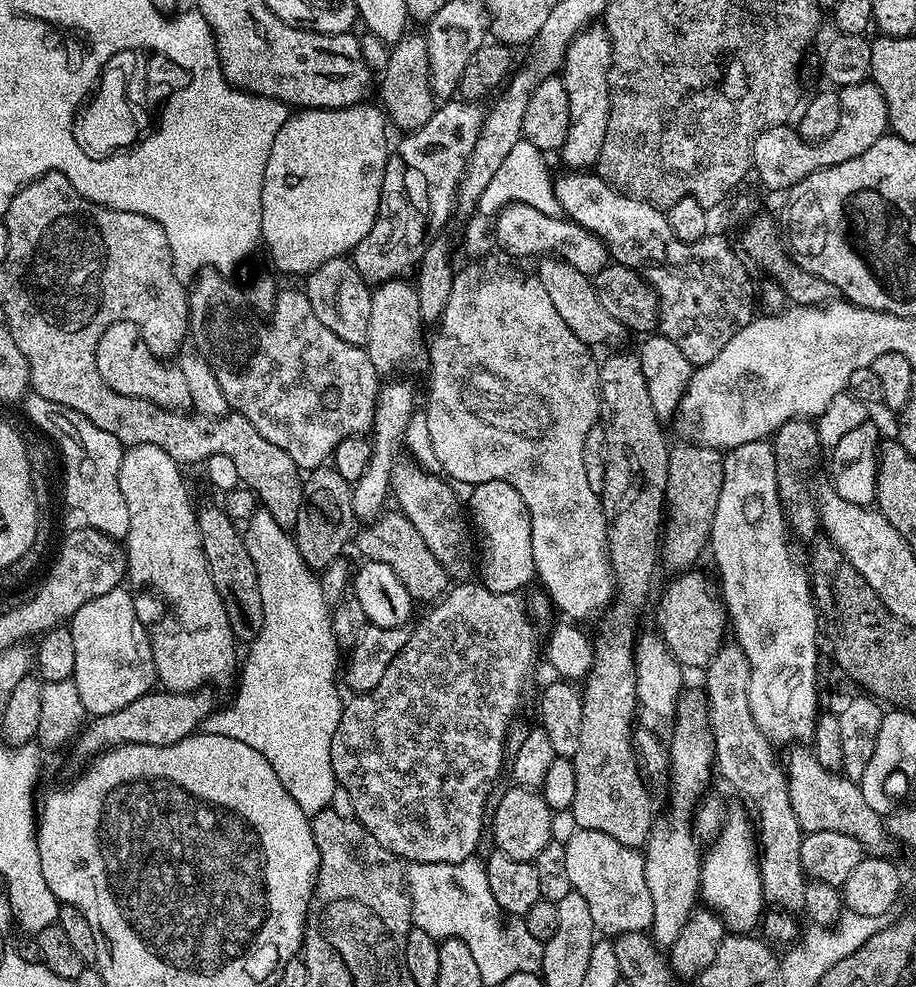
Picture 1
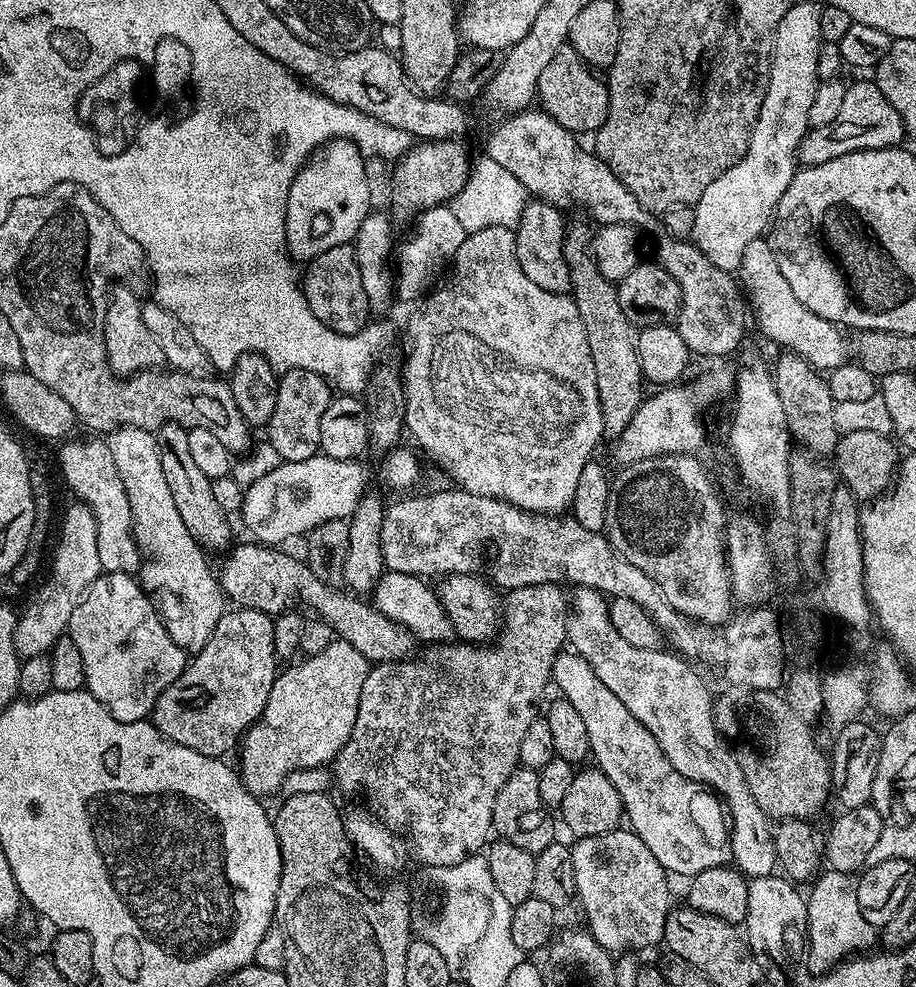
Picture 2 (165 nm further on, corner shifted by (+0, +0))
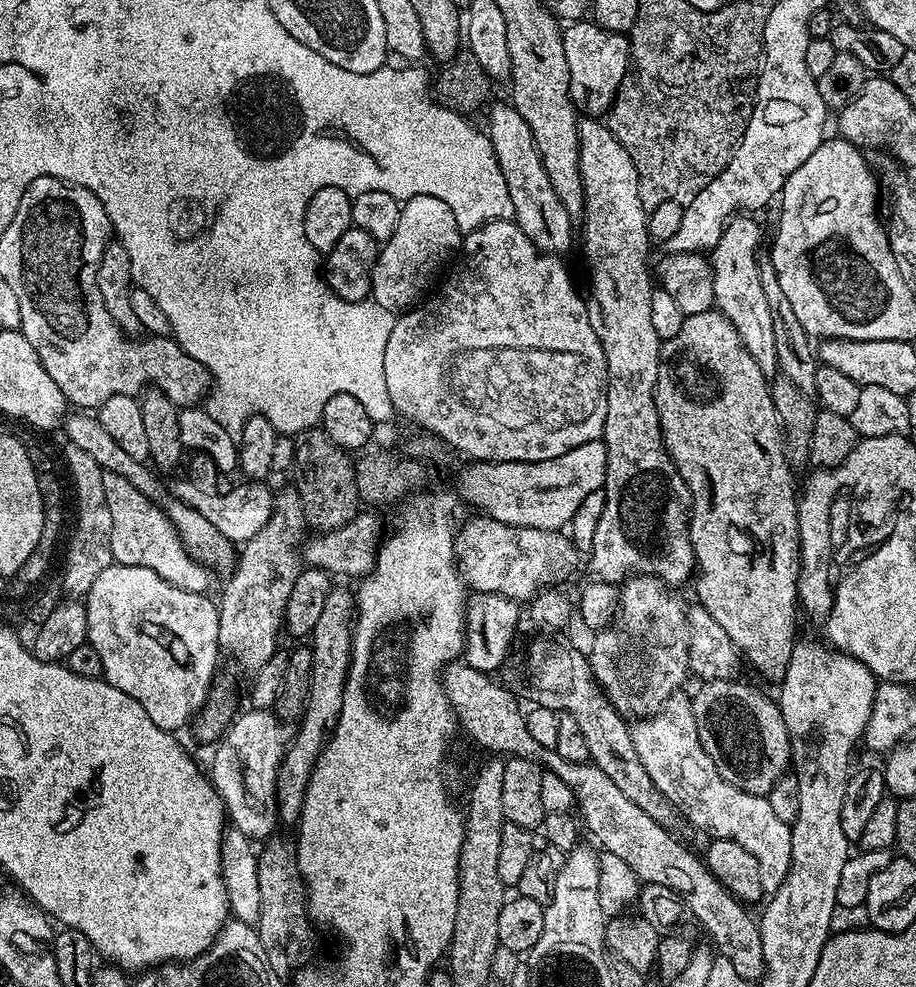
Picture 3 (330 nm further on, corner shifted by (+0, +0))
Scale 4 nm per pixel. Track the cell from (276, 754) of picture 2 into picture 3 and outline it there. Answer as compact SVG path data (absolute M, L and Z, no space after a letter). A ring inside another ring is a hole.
M256 708L245 711L233 719L215 745L210 779L224 802L231 827L242 830L253 842L264 842L278 825L276 771L290 743L290 728L275 711Z

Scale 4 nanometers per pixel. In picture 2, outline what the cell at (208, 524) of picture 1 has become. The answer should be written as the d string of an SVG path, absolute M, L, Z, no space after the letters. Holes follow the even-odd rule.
M178 424L162 425L156 441L158 454L162 458L162 471L166 483L170 486L170 495L174 497L174 506L178 506L178 514L182 514L182 522L186 522L186 530L190 530L192 537L205 550L224 547L227 549L233 543L232 520L214 499L212 480L206 478L206 474L202 474L202 469L196 465L190 455L188 429Z

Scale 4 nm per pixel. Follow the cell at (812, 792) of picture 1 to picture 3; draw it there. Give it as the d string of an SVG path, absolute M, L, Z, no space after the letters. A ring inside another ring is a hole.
M731 678L702 682L692 694L698 738L726 782L755 796L767 796L792 762L786 722L782 722L780 705L773 697L770 699L758 689L736 681Z

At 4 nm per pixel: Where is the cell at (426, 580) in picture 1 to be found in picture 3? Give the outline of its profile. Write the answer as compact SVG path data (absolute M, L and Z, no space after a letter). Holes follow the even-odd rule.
M536 642L530 648L530 684L526 688L527 696L533 705L549 708L561 714L578 718L578 726L582 726L582 735L590 746L591 763L609 776L643 812L650 814L658 826L676 830L682 824L682 817L676 807L654 786L654 778L646 774L646 766L642 766L642 758L638 758L638 750L634 750L632 730L629 721L621 716L604 695L593 677L587 655L572 646L560 646L554 642Z

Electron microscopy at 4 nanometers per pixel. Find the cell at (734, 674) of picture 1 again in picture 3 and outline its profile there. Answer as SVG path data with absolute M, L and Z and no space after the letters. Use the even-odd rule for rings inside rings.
M584 118L580 120L580 129L578 130L578 142L580 143L580 173L582 174L582 190L584 191L584 215L582 217L582 223L584 223L584 264L588 267L588 284L592 287L592 300L591 303L594 307L591 309L590 315L592 317L592 324L596 327L596 333L598 334L598 342L602 346L602 354L606 354L606 370L608 371L608 389L606 390L606 422L604 423L603 441L608 451L608 477L604 483L602 491L606 494L606 506L602 509L602 518L598 521L598 530L594 533L594 546L592 547L590 555L587 557L588 564L592 567L591 575L597 580L605 580L608 584L613 586L623 585L624 581L630 576L637 574L642 576L656 576L658 579L664 581L665 585L677 586L676 584L684 584L693 579L696 571L696 555L692 549L692 543L690 542L690 534L688 533L688 517L690 512L690 497L688 494L688 487L686 482L682 478L682 474L676 469L676 463L670 458L670 454L664 448L664 435L660 433L660 419L658 418L658 410L656 409L656 403L654 402L654 386L658 382L658 362L660 361L660 345L662 343L660 335L654 330L650 315L650 302L652 301L652 289L654 287L654 276L650 271L650 260L648 264L648 244L650 245L650 237L648 234L648 213L644 211L642 206L642 198L640 197L640 187L638 186L638 170L634 166L634 162L630 158L630 154L626 150L626 146L622 146L622 142L618 142L618 138L612 132L612 129L608 127L607 123L600 118Z

